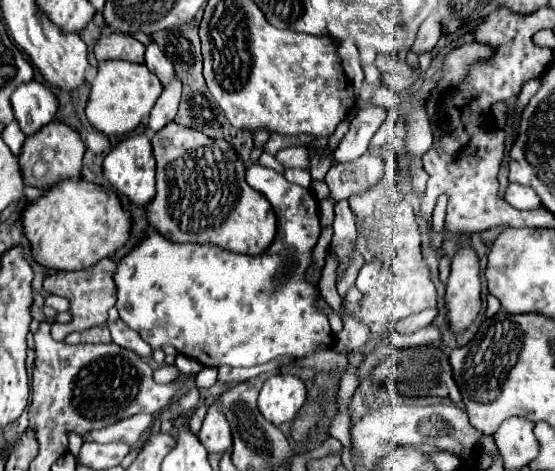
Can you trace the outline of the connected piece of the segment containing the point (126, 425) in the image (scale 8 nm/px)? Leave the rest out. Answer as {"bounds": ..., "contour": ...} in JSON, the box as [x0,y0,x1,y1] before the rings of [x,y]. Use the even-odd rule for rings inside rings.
{"bounds":[84,413,152,445],"contour":[[[140,413],[136,417],[126,417],[122,421],[116,421],[114,425],[108,425],[104,429],[98,429],[94,433],[84,435],[84,441],[96,441],[96,443],[110,443],[110,441],[120,441],[126,445],[134,445],[152,425],[152,415]]]}

